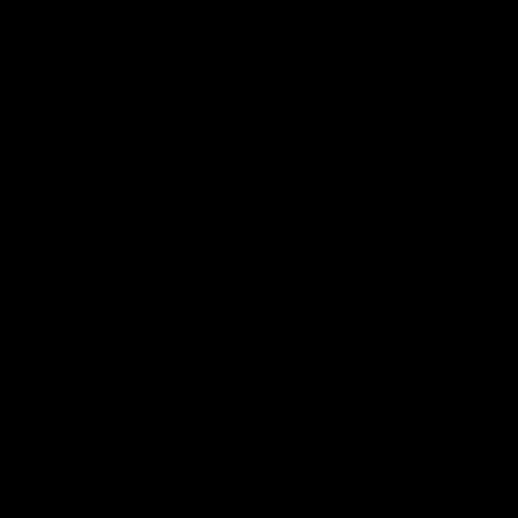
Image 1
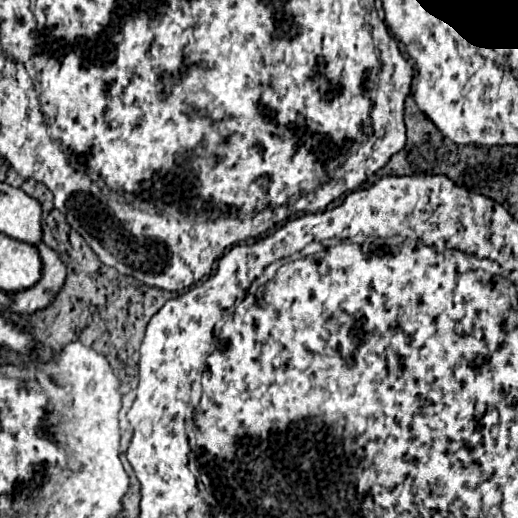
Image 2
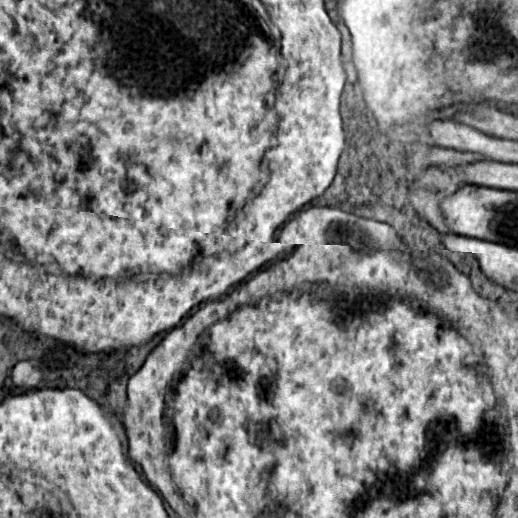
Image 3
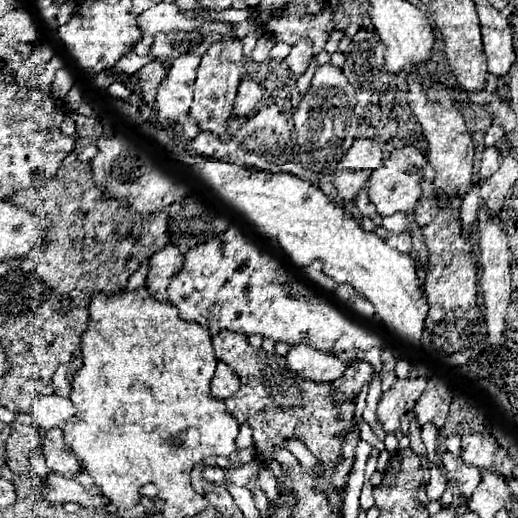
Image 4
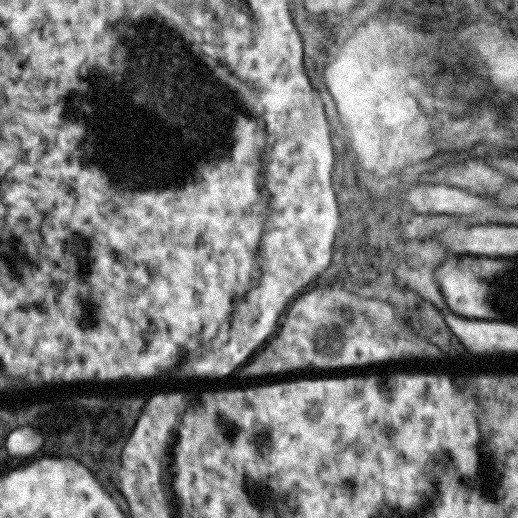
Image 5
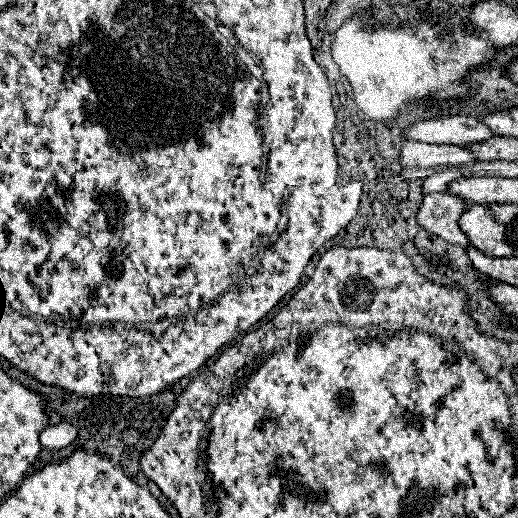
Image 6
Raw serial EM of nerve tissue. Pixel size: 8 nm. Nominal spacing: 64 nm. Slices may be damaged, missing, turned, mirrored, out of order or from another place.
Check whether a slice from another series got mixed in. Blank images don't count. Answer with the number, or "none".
4

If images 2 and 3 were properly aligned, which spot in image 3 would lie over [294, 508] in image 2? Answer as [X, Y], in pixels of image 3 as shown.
[169, 5]

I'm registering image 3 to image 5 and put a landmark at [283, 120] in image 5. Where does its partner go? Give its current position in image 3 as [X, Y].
[298, 46]

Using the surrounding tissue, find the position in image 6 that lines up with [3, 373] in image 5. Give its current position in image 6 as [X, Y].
[31, 319]

